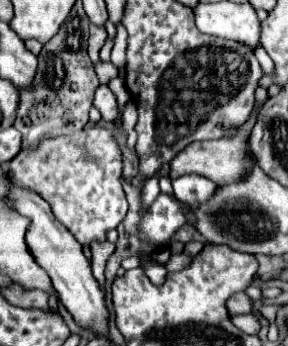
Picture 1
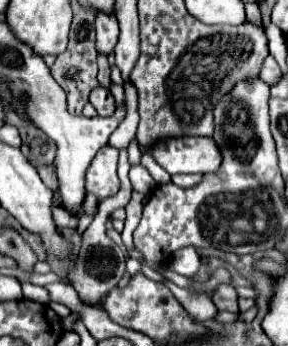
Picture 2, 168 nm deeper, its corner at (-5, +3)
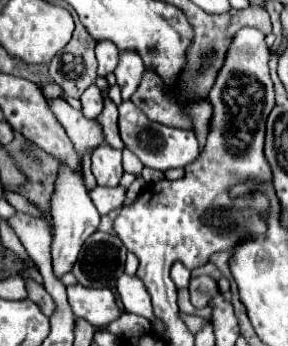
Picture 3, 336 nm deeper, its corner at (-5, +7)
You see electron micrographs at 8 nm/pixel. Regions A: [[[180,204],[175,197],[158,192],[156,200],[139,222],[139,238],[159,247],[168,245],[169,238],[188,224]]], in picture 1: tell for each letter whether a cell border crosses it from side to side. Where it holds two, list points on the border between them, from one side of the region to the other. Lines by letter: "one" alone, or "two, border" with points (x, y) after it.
A: one

